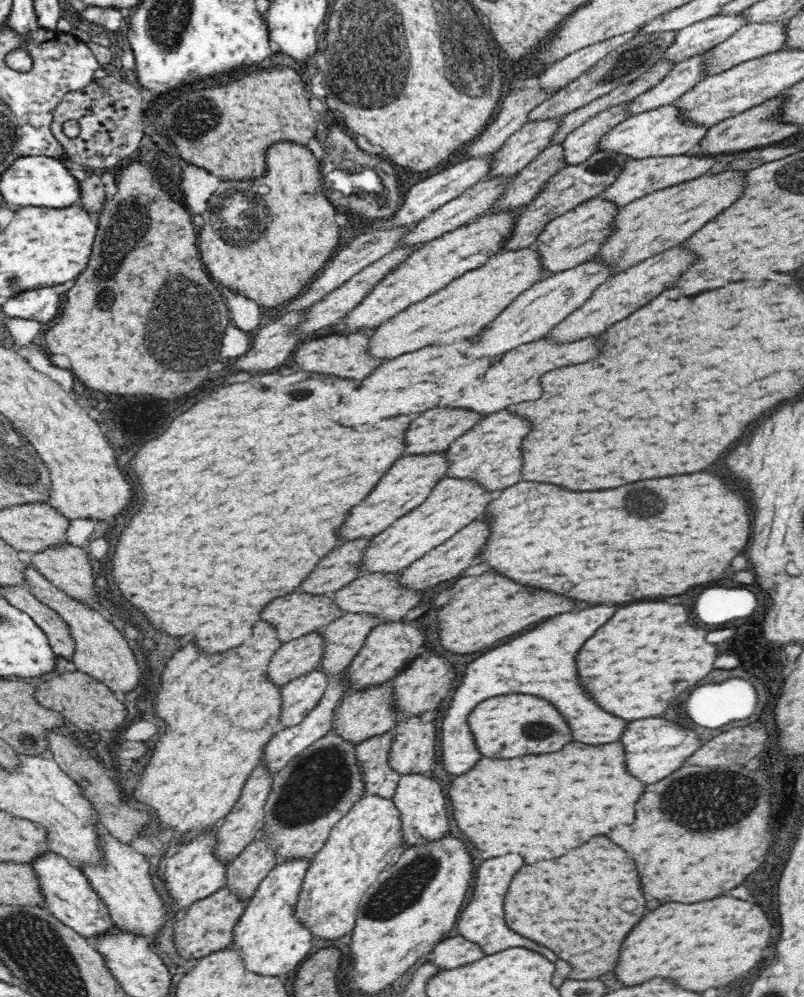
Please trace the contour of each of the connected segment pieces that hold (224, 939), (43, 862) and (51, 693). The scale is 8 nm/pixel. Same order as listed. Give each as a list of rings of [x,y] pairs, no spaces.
[[[223,887],[210,896],[192,903],[185,912],[178,916],[173,926],[178,954],[186,960],[200,959],[231,946],[233,928],[245,911],[247,902],[248,899],[243,900],[227,887]]]
[[[48,851],[30,863],[40,881],[40,891],[45,896],[45,907],[66,926],[74,929],[86,940],[99,939],[114,927],[106,908],[96,890],[92,889],[88,877],[74,864],[70,864],[64,856]]]
[[[82,671],[56,673],[35,686],[35,699],[46,708],[60,713],[71,728],[97,733],[100,729],[116,730],[126,722],[128,714],[124,703],[104,683]]]

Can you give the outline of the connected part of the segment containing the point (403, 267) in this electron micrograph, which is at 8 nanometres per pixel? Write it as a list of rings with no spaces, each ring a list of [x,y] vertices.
[[[514,209],[486,213],[464,226],[442,234],[440,238],[420,245],[404,259],[404,262],[400,262],[394,270],[385,274],[384,278],[368,291],[364,300],[339,320],[336,324],[338,334],[354,333],[358,328],[376,328],[405,308],[435,294],[464,273],[486,264],[491,256],[502,252],[503,242],[517,219],[516,214],[517,210]]]

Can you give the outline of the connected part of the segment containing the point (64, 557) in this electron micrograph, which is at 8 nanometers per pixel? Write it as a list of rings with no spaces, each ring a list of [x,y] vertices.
[[[60,543],[32,554],[31,565],[66,595],[98,608],[99,594],[86,551],[72,543]]]

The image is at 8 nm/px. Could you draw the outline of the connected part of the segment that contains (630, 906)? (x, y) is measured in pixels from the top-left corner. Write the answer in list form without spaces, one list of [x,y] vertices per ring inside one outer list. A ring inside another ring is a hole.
[[[594,836],[590,842],[574,848],[562,858],[520,868],[520,872],[516,872],[512,878],[512,884],[504,898],[506,924],[514,932],[536,940],[546,948],[552,948],[552,952],[566,960],[572,966],[572,972],[568,976],[570,980],[590,980],[610,972],[618,962],[618,952],[626,934],[636,926],[636,922],[640,922],[644,914],[646,900],[640,892],[636,866],[628,854],[620,846],[612,844],[606,836]]]

